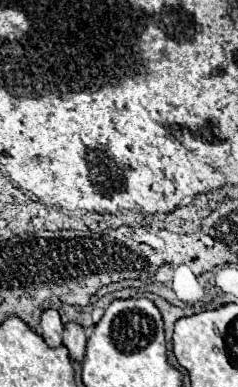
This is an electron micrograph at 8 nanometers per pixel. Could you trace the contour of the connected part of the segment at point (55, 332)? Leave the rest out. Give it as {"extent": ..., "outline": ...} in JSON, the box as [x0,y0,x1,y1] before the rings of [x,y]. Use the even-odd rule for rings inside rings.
{"extent":[40,309,64,347],"outline":[[[46,309],[40,321],[40,335],[44,337],[44,341],[50,347],[62,345],[62,331],[64,331],[64,325],[60,321],[60,313],[56,309]]]}

